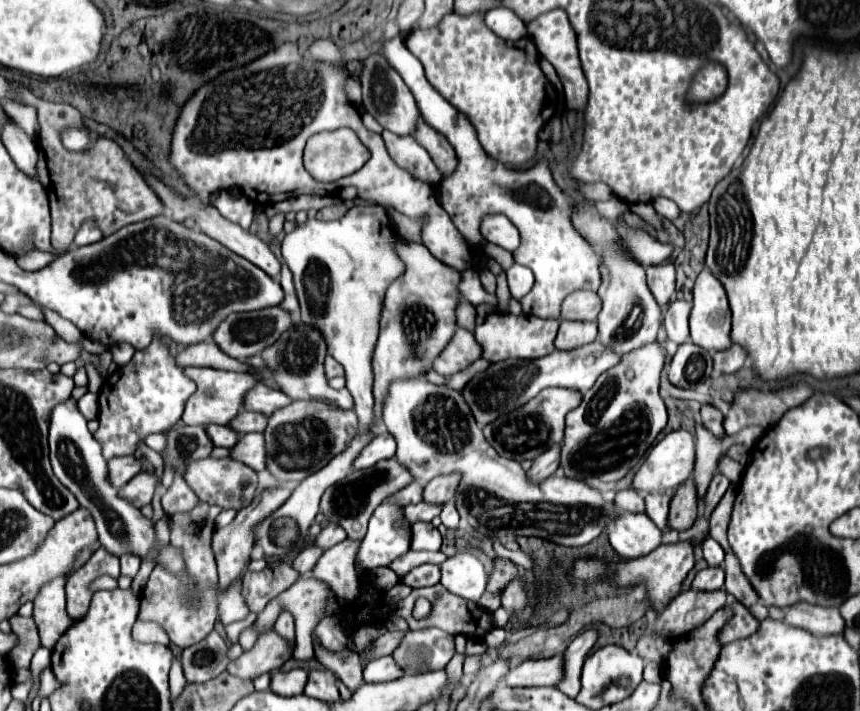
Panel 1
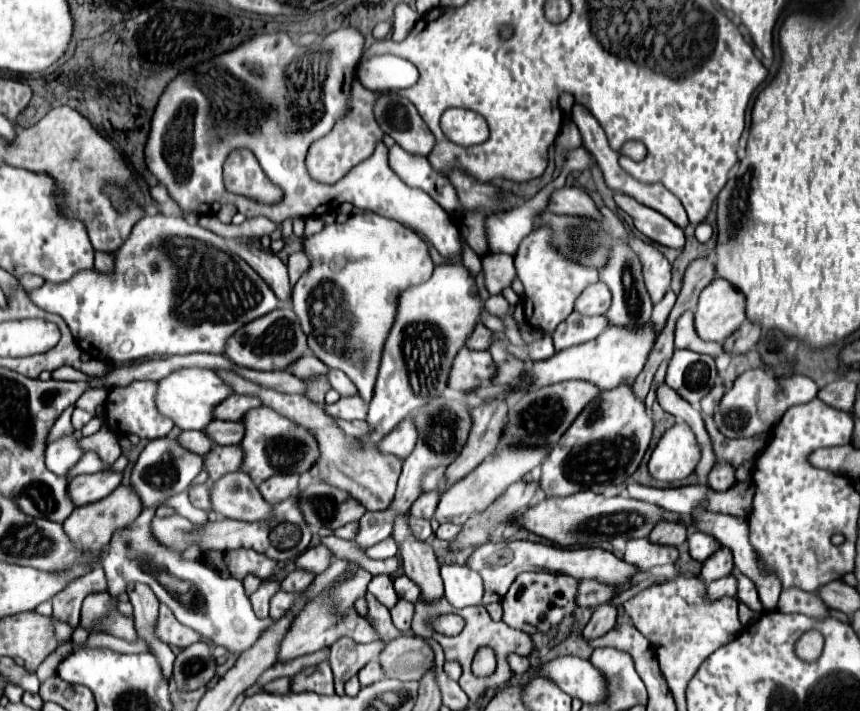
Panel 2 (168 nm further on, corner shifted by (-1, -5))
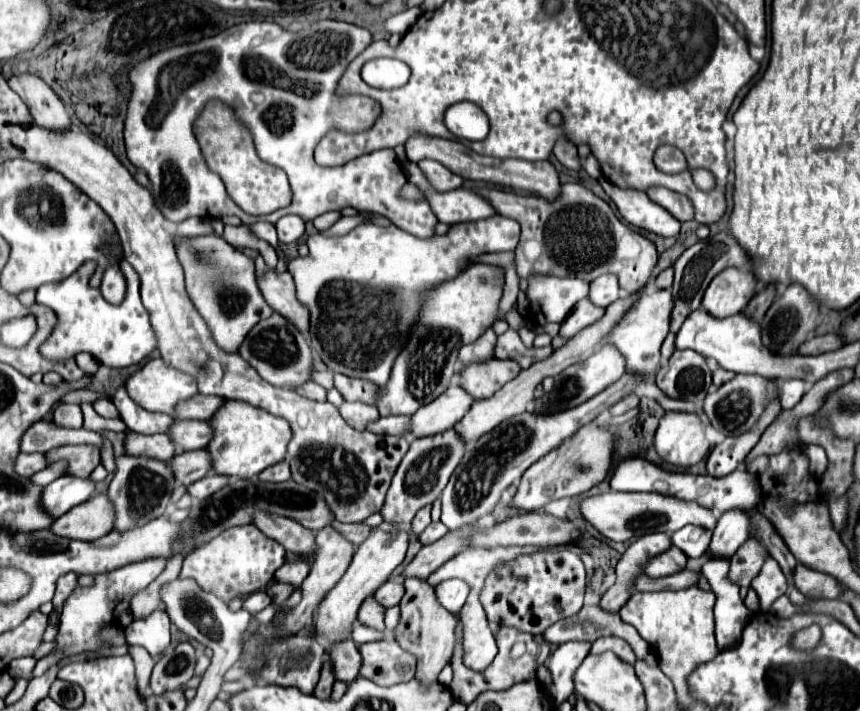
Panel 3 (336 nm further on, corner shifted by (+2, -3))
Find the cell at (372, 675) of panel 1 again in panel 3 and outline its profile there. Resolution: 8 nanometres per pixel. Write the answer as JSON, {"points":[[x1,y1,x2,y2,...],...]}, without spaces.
{"points":[[349,639,349,643,335,643,333,647,333,667,337,667,339,681,355,681,361,669,361,653,357,645]]}

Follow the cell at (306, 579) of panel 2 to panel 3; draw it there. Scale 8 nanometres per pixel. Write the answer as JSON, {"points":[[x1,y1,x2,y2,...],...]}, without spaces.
{"points":[[275,581,275,583,271,583,265,591,269,591,273,603,277,603,277,601,285,601,285,599,295,591,295,587,289,585,289,583,277,583,277,581]]}

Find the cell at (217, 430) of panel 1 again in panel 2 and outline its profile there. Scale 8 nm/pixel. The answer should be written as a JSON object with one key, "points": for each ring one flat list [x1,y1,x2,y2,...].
{"points":[[182,431,176,441,180,441,180,445,184,445,184,449,192,449,192,453,196,455,206,455,212,449,212,441,210,437,206,437,202,431]]}

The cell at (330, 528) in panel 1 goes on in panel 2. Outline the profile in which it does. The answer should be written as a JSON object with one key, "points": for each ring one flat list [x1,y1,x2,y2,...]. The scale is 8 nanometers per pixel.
{"points":[[318,545,318,547,312,547,312,549,306,549,298,559,296,559,296,567,298,569,308,569,310,573,318,575,322,571,328,569,330,565,330,549,326,549,324,545]]}

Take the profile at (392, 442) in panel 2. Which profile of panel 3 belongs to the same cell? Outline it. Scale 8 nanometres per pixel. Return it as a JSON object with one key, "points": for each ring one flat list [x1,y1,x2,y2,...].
{"points":[[451,385,445,395,439,395,433,403,421,407,413,417,407,427,407,435,413,439,427,437,441,433,445,429,451,429,463,415,469,411,473,403,471,395,465,395,461,387]]}

